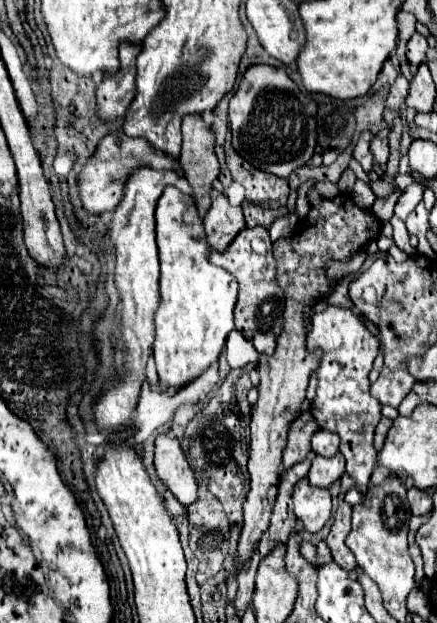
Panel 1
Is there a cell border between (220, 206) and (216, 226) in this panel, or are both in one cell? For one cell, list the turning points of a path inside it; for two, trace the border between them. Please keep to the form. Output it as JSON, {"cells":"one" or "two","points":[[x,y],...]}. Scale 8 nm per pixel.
{"cells":"one","points":[[219,216]]}

